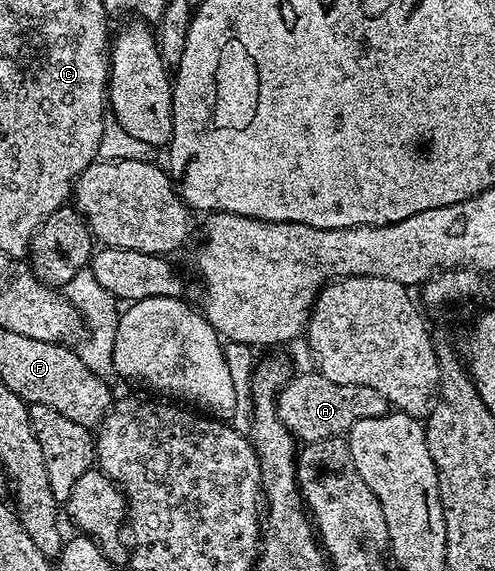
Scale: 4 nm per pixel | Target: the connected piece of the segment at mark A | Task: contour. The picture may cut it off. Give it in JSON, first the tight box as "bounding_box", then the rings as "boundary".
{"bounding_box":[277,372,390,444],"boundary":[[[316,372],[298,373],[290,377],[277,395],[279,420],[294,438],[305,444],[348,435],[349,429],[359,424],[359,420],[371,420],[390,413],[390,410],[389,401],[379,396],[375,388],[359,384],[335,384]]]}

